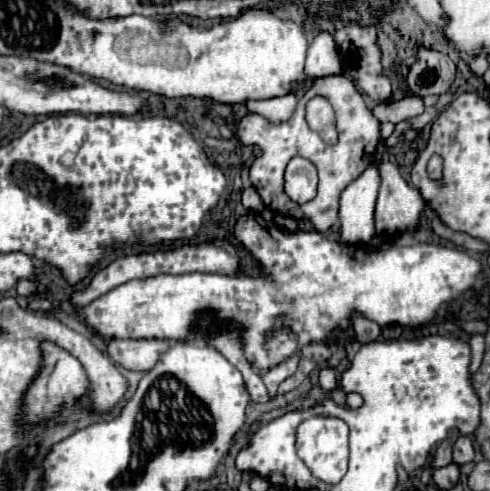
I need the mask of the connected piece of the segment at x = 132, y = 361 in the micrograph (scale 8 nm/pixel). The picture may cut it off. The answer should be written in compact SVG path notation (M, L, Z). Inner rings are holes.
M110 339L106 345L108 357L132 371L150 371L162 351L170 347L166 339Z

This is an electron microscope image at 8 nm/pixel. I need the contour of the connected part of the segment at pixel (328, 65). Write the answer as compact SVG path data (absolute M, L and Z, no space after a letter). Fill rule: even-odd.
M318 33L308 47L306 55L306 67L304 73L314 79L314 77L326 77L326 75L338 75L342 73L342 55L338 51L336 41L328 33Z

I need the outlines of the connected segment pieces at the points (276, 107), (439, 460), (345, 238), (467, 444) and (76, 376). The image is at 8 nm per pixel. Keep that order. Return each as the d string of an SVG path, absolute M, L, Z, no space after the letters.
M290 91L282 97L272 97L272 99L254 99L254 101L248 101L248 111L250 113L258 113L262 115L264 119L268 119L270 123L278 125L278 123L284 123L292 117L294 109L296 109L296 91Z
M448 439L440 443L440 447L436 449L436 457L434 457L434 463L432 463L432 469L436 467L442 467L442 465L448 465L452 463L452 445L448 445Z
M370 165L356 181L352 181L340 195L340 243L358 245L368 243L376 235L374 205L380 187L380 175Z
M458 437L458 441L454 443L454 463L458 465L464 465L464 463L470 463L474 461L474 443L470 437Z
M42 343L42 351L44 351L42 371L30 385L26 399L24 399L24 409L22 409L26 421L30 423L58 419L62 411L72 409L74 403L88 391L88 377L78 359L74 359L68 351L62 351L54 343Z

